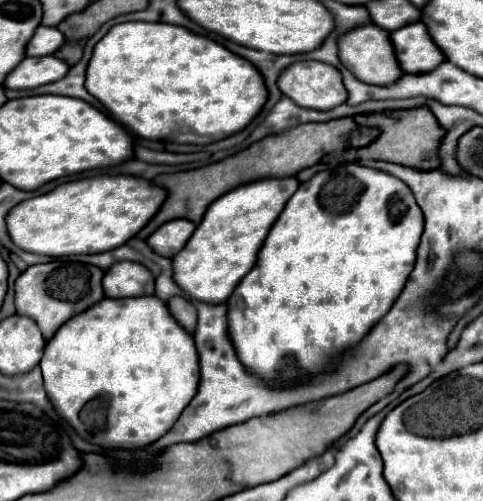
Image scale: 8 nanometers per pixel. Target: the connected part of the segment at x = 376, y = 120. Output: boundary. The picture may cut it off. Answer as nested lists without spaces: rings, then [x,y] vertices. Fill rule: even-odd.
[[[417,107],[417,109],[407,109],[407,111],[381,111],[381,113],[371,113],[371,115],[359,115],[353,119],[357,125],[377,127],[381,131],[379,137],[371,145],[357,149],[353,153],[353,161],[359,161],[359,163],[363,163],[363,159],[389,161],[389,163],[413,167],[419,171],[431,171],[431,169],[439,167],[437,149],[439,149],[439,141],[443,137],[443,129],[437,125],[437,119],[433,117],[433,113],[429,109]]]

